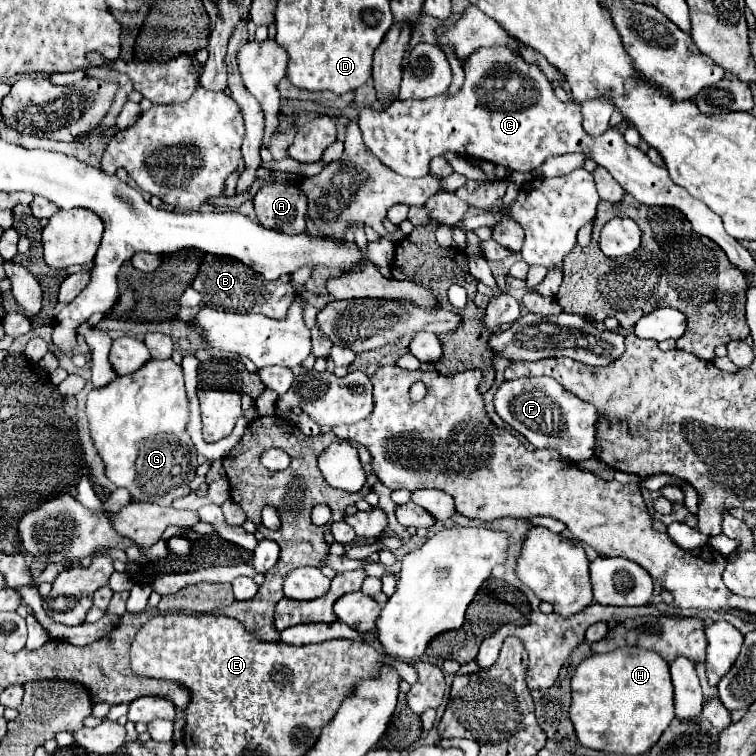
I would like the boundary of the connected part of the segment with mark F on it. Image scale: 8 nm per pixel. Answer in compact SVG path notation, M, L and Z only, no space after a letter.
M535 377L535 379L513 379L503 381L495 393L495 411L497 415L515 431L519 431L531 445L537 449L557 449L563 457L573 459L575 463L591 459L595 449L595 423L597 409L571 391L561 387L555 379Z

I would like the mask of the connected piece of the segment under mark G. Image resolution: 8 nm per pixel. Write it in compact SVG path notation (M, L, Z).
M151 359L139 371L123 375L103 389L93 389L87 397L85 415L89 421L93 445L105 463L107 479L117 487L129 489L133 501L169 507L175 499L191 493L189 483L191 479L195 479L199 463L197 463L195 445L187 433L189 399L185 395L183 369L181 365L175 365L173 359L167 361Z

